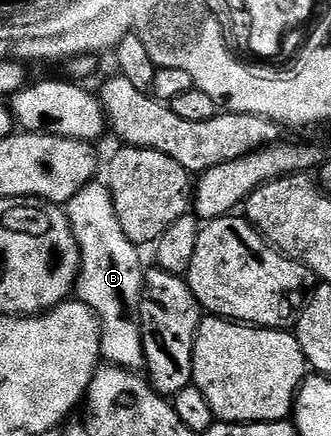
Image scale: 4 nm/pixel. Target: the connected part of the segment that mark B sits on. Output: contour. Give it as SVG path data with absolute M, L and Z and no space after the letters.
M98 180L89 182L64 206L66 218L70 221L82 257L82 267L78 270L76 283L76 298L98 318L98 325L102 328L102 358L109 365L138 372L146 364L140 321L144 297L144 265L142 266L142 258L138 255L141 254L139 247L135 246L132 240L128 240L128 236L124 236L124 228L120 228L120 220L116 216L114 198L110 195L109 185L102 183L101 186L100 182Z

